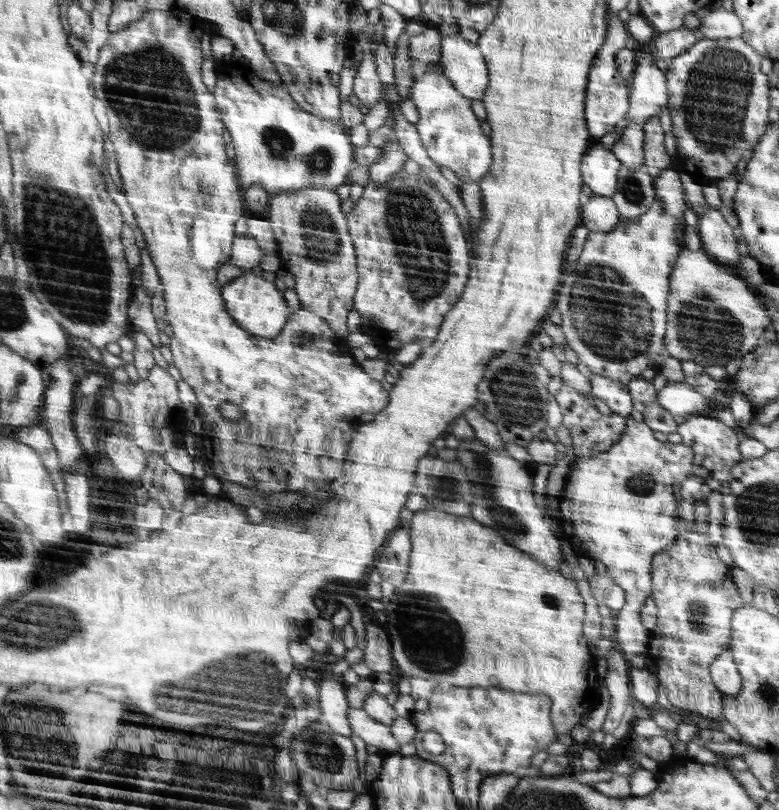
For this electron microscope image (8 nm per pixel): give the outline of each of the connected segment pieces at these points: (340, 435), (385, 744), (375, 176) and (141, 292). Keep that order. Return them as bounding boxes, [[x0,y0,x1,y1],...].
[[91,9,391,494],[347,708,400,754],[369,143,407,185],[129,285,162,346]]

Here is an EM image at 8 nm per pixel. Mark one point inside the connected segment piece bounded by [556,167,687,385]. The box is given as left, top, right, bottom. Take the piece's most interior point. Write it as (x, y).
(614, 307)

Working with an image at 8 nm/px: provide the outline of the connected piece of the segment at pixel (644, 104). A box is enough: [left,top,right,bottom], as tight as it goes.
[623,51,667,124]

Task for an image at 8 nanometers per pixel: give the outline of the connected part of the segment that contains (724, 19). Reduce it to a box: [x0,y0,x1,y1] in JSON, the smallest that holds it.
[696,4,743,40]

